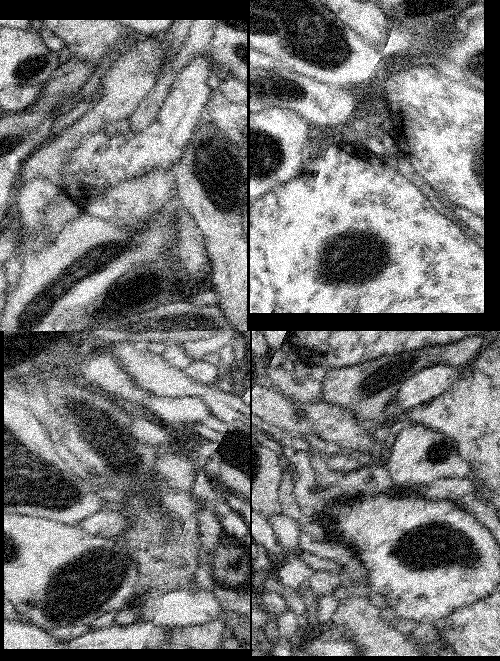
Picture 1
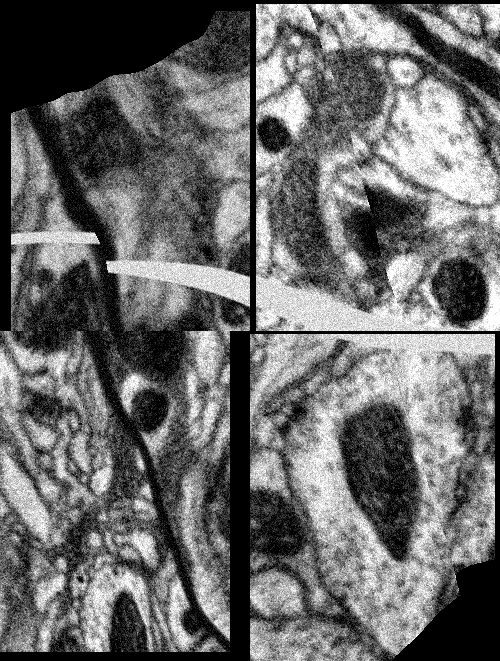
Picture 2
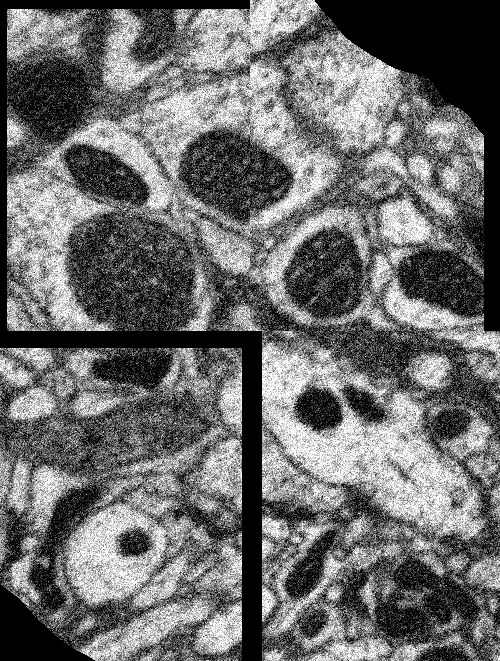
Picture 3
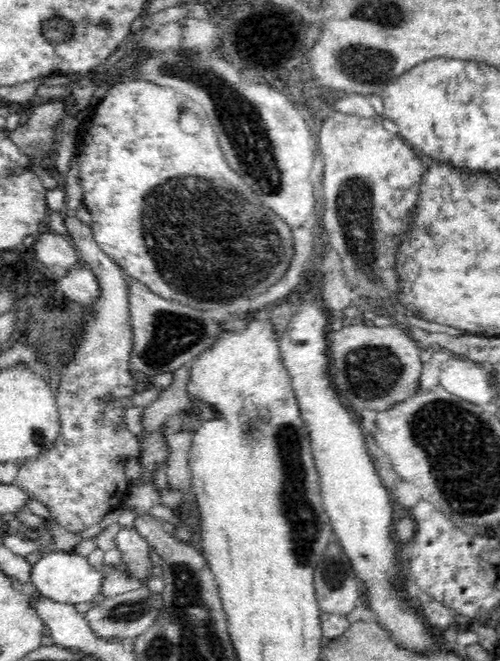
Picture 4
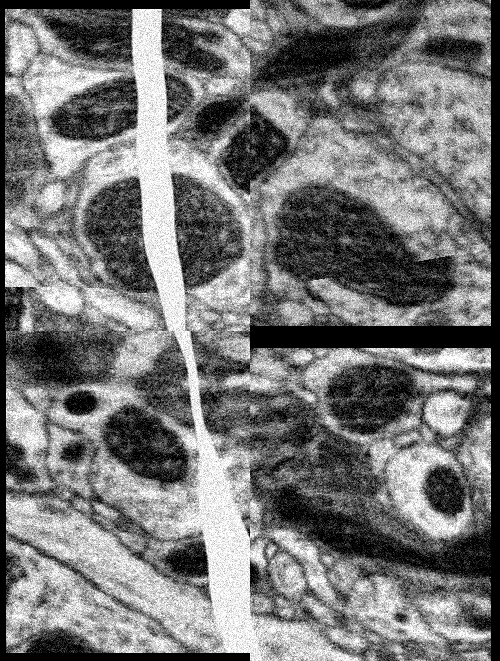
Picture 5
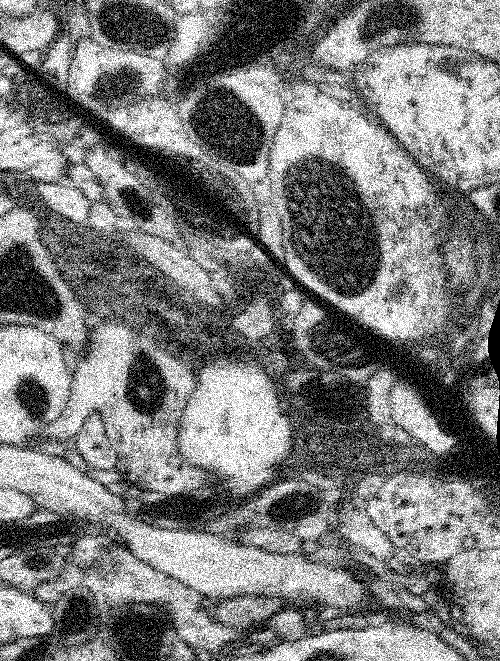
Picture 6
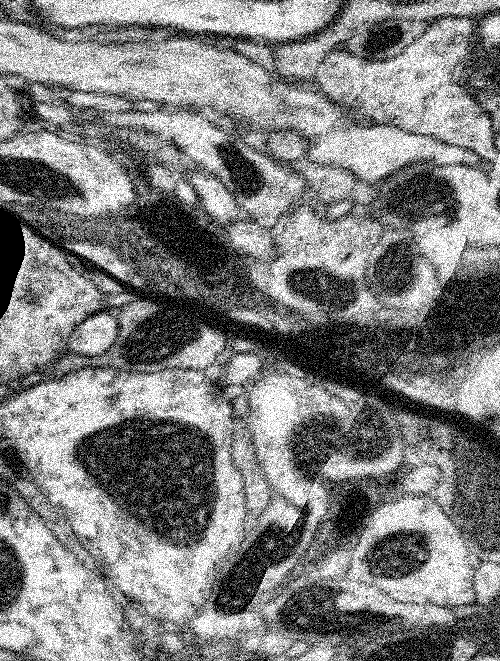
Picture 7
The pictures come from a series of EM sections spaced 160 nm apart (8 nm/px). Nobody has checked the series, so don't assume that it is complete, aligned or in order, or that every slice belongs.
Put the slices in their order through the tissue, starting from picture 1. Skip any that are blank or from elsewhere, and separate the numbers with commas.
1, 2, 7, 5, 6, 3, 4

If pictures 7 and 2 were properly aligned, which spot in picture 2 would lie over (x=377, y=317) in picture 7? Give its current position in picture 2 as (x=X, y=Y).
(x=129, y=304)

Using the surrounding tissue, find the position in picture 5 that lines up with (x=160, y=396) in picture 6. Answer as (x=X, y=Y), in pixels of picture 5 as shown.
(x=160, y=445)

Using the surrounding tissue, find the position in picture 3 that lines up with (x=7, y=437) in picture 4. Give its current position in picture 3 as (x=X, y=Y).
(x=99, y=560)

